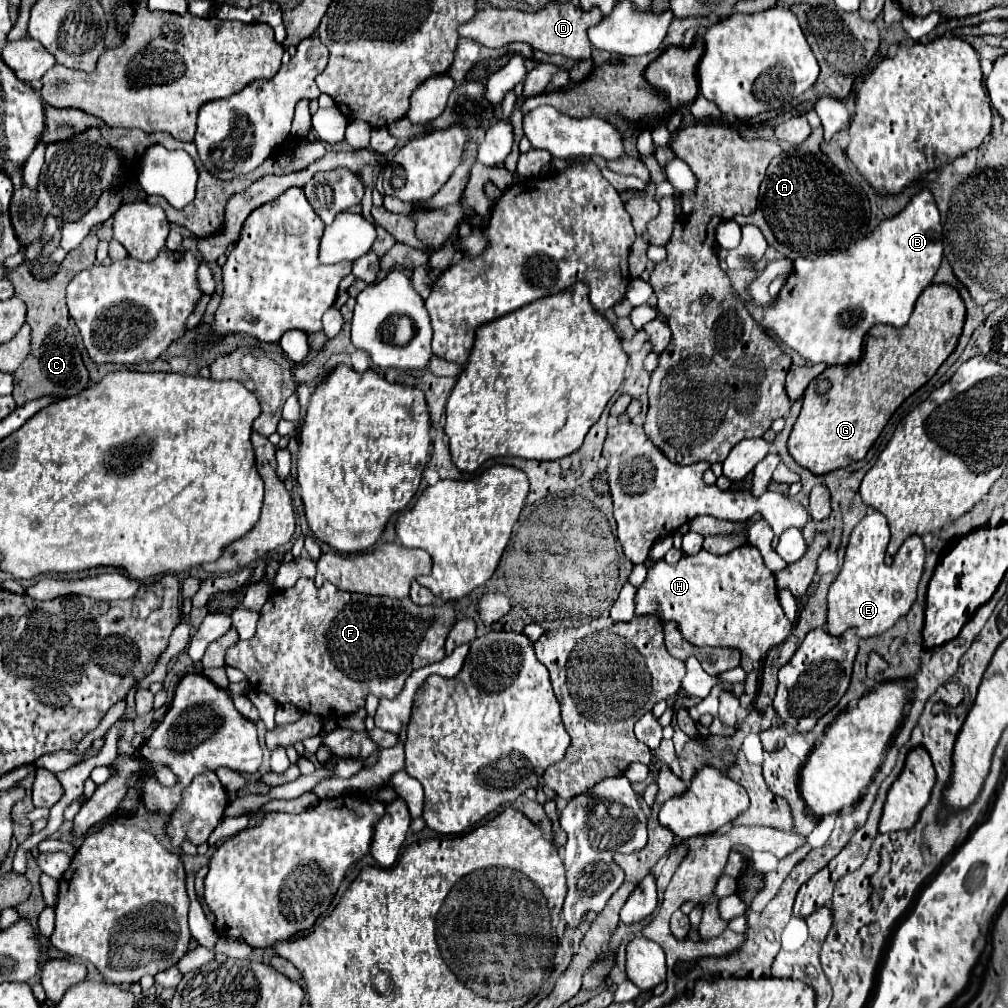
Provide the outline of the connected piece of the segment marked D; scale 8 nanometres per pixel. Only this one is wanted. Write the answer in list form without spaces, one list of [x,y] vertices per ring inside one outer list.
[[[550,2],[536,12],[520,12],[520,10],[512,10],[512,8],[498,10],[498,8],[486,6],[476,14],[474,20],[460,26],[458,32],[460,32],[460,36],[470,38],[486,48],[502,48],[512,42],[526,42],[534,50],[540,50],[544,54],[560,54],[560,56],[580,62],[580,60],[588,60],[590,52],[592,52],[592,44],[588,40],[586,30],[590,26],[596,26],[598,22],[602,22],[602,18],[604,16],[600,14],[598,8],[594,8],[590,12],[582,12],[578,6],[574,6],[570,2]]]

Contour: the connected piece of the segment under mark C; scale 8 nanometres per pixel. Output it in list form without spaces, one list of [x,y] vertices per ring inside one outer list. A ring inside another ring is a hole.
[[[90,232],[78,248],[74,248],[66,254],[66,258],[60,264],[60,272],[56,272],[54,276],[50,276],[46,280],[36,280],[24,264],[20,264],[16,270],[8,272],[8,276],[6,276],[10,280],[14,280],[16,296],[28,306],[26,322],[32,326],[32,350],[30,350],[28,358],[22,362],[22,366],[16,370],[18,372],[18,380],[16,380],[18,390],[14,390],[14,396],[18,396],[16,400],[22,404],[42,398],[42,396],[68,398],[68,396],[76,396],[88,388],[90,376],[88,376],[88,370],[84,370],[84,364],[82,364],[82,358],[80,358],[80,352],[78,352],[78,346],[74,340],[74,332],[68,322],[66,286],[74,278],[74,274],[94,266],[96,246],[98,246],[98,238],[94,232]]]

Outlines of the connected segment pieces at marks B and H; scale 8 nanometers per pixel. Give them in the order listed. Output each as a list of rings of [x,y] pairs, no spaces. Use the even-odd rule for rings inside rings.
[[[922,190],[916,194],[910,204],[894,218],[882,220],[874,232],[866,238],[858,240],[844,252],[818,256],[818,258],[796,258],[792,274],[788,276],[786,284],[782,286],[778,298],[762,306],[754,300],[744,300],[746,310],[754,316],[760,326],[774,336],[776,342],[782,346],[798,352],[804,360],[812,364],[850,364],[860,360],[862,356],[862,342],[864,334],[874,324],[890,324],[890,326],[906,326],[914,302],[920,292],[932,282],[938,266],[942,262],[942,224],[936,202],[930,190]]]
[[[740,546],[730,554],[716,556],[706,550],[698,554],[682,554],[678,564],[670,566],[664,560],[648,568],[648,576],[636,594],[636,614],[656,614],[660,620],[674,620],[680,632],[696,646],[728,646],[742,650],[744,670],[752,670],[752,664],[762,660],[772,646],[778,646],[792,632],[792,624],[786,618],[778,596],[774,574],[764,566],[760,550],[756,546]]]

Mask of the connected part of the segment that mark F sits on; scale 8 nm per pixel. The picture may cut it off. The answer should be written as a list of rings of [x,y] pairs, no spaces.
[[[300,578],[296,582],[296,586],[270,594],[268,602],[260,610],[260,620],[258,620],[256,634],[250,640],[238,640],[234,646],[230,646],[226,650],[226,666],[234,666],[234,668],[242,670],[248,676],[248,682],[254,690],[272,696],[278,704],[294,704],[302,712],[318,714],[322,718],[326,718],[326,716],[346,716],[346,714],[354,714],[356,710],[364,708],[368,694],[374,694],[378,698],[398,696],[412,670],[442,660],[444,658],[444,642],[446,642],[448,632],[454,626],[454,622],[456,622],[456,614],[454,614],[454,604],[452,602],[436,604],[436,606],[432,606],[432,604],[430,606],[418,606],[418,604],[410,602],[410,598],[386,598],[386,596],[366,596],[366,594],[356,594],[356,592],[344,592],[344,590],[336,588],[334,584],[330,584],[330,582],[324,582],[320,588],[316,588],[314,580]]]

